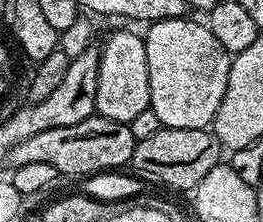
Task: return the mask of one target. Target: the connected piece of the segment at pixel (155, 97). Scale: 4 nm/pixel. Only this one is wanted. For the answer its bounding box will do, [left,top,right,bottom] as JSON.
[144,17,232,129]

